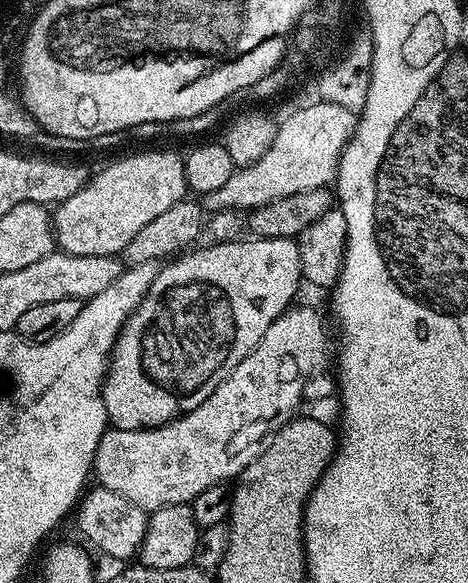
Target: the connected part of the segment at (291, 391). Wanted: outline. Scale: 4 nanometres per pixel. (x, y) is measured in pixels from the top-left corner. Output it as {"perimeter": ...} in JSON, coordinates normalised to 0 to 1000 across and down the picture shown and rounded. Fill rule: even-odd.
{"perimeter":[[[624,525],[600,537],[583,559],[566,566],[566,580],[558,580],[545,599],[511,623],[506,635],[498,635],[498,642],[489,642],[489,648],[481,648],[429,696],[380,720],[368,720],[346,734],[259,738],[231,732],[216,758],[207,758],[199,791],[199,816],[212,822],[205,823],[209,835],[241,840],[241,847],[259,847],[259,854],[276,854],[276,861],[293,868],[329,875],[406,864],[429,840],[500,825],[541,786],[560,779],[562,763],[583,736],[609,731],[641,705],[639,691],[647,693],[652,686],[650,654],[675,635],[697,633],[705,617],[709,623],[712,583],[707,590],[686,535],[679,527]]]}

